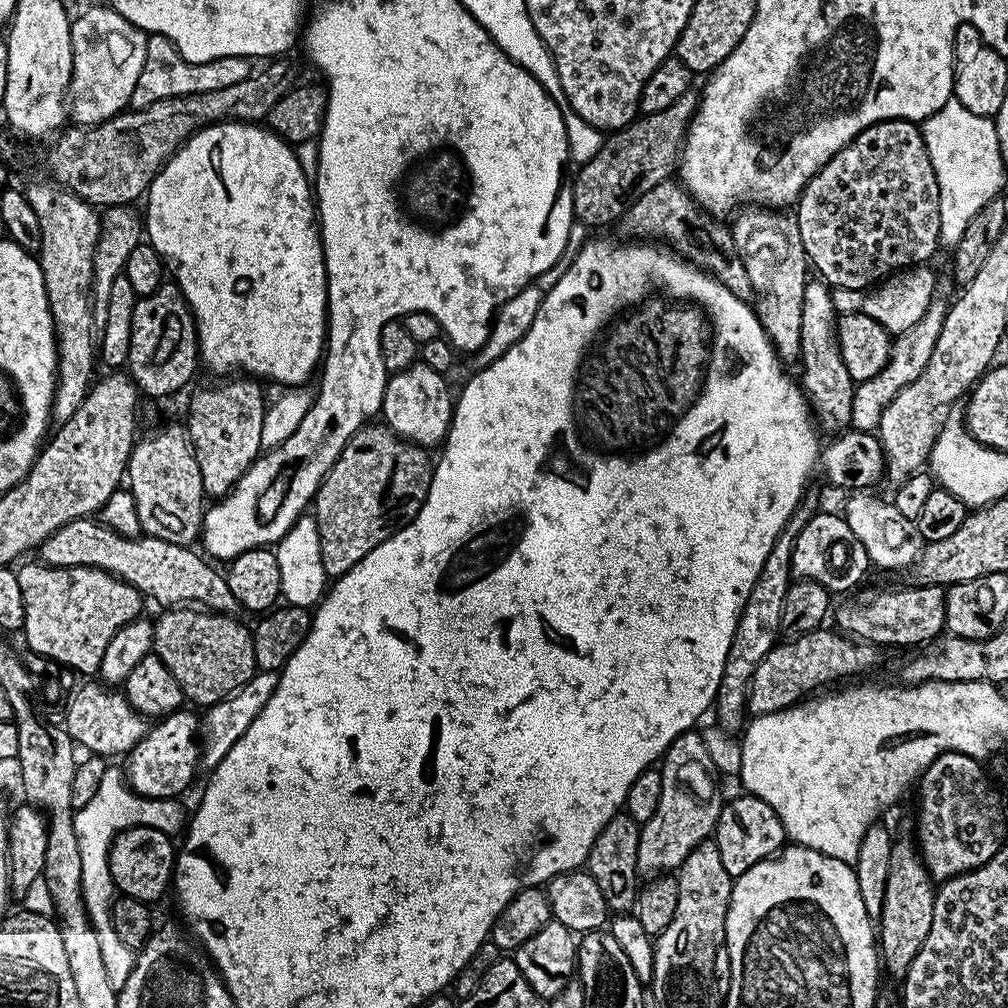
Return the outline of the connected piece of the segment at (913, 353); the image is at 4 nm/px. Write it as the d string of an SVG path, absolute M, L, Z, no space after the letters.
M934 298L930 302L930 306L926 310L926 314L922 314L922 318L918 318L918 322L908 332L901 332L892 341L892 357L886 362L886 366L878 374L874 374L874 378L862 380L857 383L856 393L854 394L854 402L852 403L852 423L851 427L858 432L875 433L880 426L882 418L882 410L886 410L886 406L898 394L898 390L902 390L910 382L914 382L922 374L922 370L926 370L926 362L930 362L930 354L934 354L934 342L938 342L938 334L942 334L942 322L948 313L949 301L947 299L940 300Z

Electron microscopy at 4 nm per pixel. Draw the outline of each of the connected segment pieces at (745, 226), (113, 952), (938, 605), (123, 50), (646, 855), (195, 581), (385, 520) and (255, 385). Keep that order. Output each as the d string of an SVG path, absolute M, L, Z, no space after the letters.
M748 206L739 213L741 216L736 221L731 221L730 227L742 266L746 266L746 274L752 283L756 316L768 341L781 361L796 362L800 359L802 294L810 276L810 265L802 246L802 234L798 234L796 217L786 213L767 206Z
M110 766L102 776L102 783L97 793L90 798L86 806L77 809L73 816L74 832L78 839L79 853L82 859L83 900L87 908L88 919L98 934L98 948L102 953L103 966L111 985L119 988L130 976L130 970L136 965L137 951L126 946L113 928L112 905L116 900L115 884L109 868L109 846L117 832L136 828L138 825L150 825L162 829L164 833L174 836L183 829L186 812L175 799L150 799L132 791L124 779L123 771Z
M922 584L911 586L912 588L884 588L881 592L860 592L857 591L849 604L844 604L840 609L835 609L835 627L839 631L858 640L864 640L867 644L879 644L892 648L908 648L911 644L915 646L931 642L945 631L944 618L946 616L945 589L939 584Z
M110 6L88 8L72 20L70 116L77 125L101 124L131 105L142 62L146 62L148 37L149 33L122 18Z
M696 730L683 732L662 757L659 769L661 797L653 817L640 829L637 873L668 874L679 869L690 850L715 833L722 799L716 789L716 764L712 761L712 752L698 733Z
M85 518L58 526L58 530L54 530L54 534L40 544L38 560L49 568L97 568L109 572L111 576L137 588L140 595L149 601L157 600L164 604L160 606L197 604L209 612L235 613L238 605L234 594L230 594L225 573L221 569L219 572L211 568L216 566L209 563L199 551L192 551L196 550L174 542L162 542L153 536L123 536L99 519Z
M372 422L359 428L348 439L342 454L338 454L334 466L330 466L320 483L314 501L322 564L328 578L346 574L354 566L358 566L358 562L362 562L362 558L366 558L366 554L370 554L374 546L389 540L398 529L405 528L415 518L426 502L432 481L434 460L428 456L431 455L419 444L400 439L391 428L380 422Z
M224 378L221 384L212 384L209 388L200 388L192 396L192 401L188 404L188 420L186 419L186 431L188 439L192 441L192 449L196 455L198 462L198 470L202 470L202 486L205 493L212 498L223 498L227 496L228 492L235 487L236 483L242 478L244 471L249 468L256 457L261 455L262 452L262 424L265 416L266 401L264 402L264 392L260 389L261 381L256 378L240 378L244 380L232 380L236 378Z

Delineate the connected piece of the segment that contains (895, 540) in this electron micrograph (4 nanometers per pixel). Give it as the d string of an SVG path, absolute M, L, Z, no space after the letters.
M856 490L844 504L842 515L844 521L854 530L858 542L866 546L866 554L873 565L880 568L908 568L911 569L920 557L920 550L925 540L920 537L915 523L904 515L898 514L895 503L879 500L868 490Z

